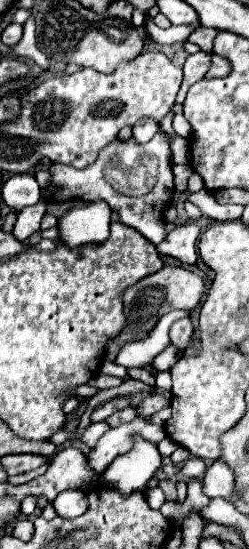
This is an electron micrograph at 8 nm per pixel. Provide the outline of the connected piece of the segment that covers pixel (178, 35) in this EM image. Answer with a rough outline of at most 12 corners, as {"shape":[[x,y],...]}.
{"shape":[[146,18],[146,32],[158,44],[184,42],[188,26],[158,28],[154,18]]}

